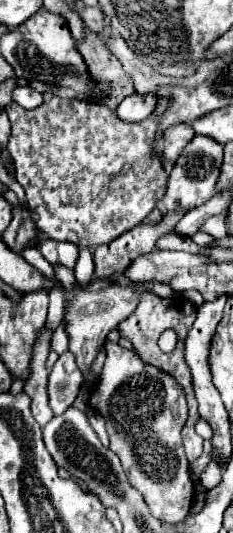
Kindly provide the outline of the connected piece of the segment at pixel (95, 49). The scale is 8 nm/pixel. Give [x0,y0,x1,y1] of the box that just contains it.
[77,29,133,109]

